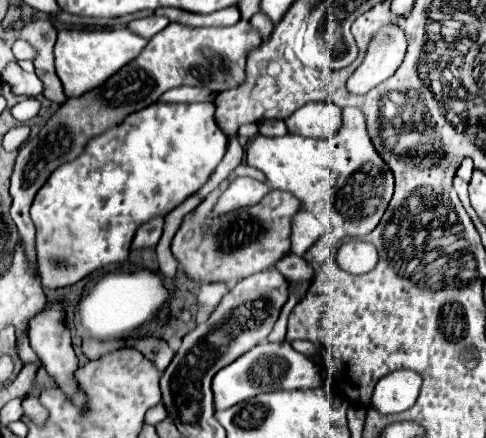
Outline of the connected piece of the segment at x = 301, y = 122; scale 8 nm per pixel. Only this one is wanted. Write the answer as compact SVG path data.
M309 102L285 120L291 134L327 138L341 128L341 108L329 102Z

